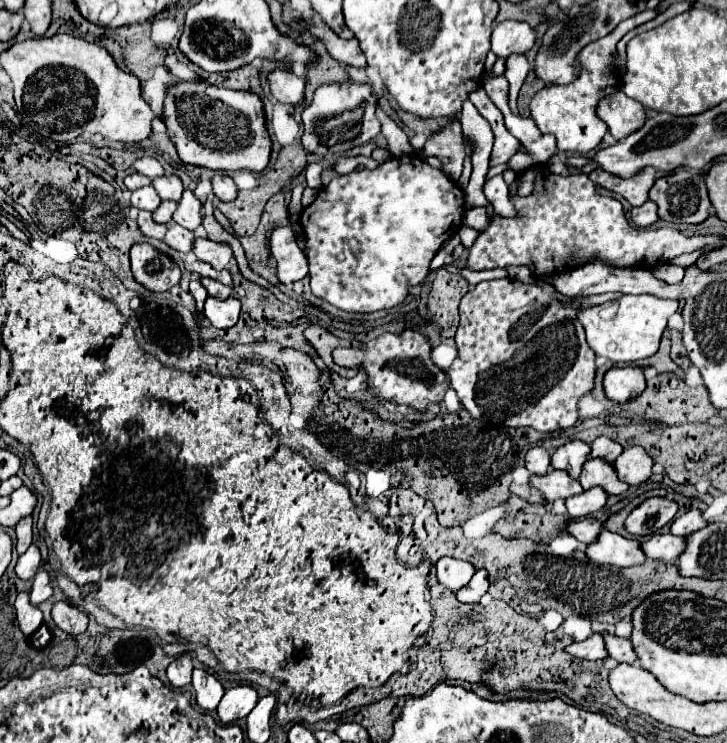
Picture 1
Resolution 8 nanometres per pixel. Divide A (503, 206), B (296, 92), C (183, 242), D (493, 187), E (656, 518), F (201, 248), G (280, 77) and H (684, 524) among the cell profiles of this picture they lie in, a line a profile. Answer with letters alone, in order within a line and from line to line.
A D
B G
C
E
F
H

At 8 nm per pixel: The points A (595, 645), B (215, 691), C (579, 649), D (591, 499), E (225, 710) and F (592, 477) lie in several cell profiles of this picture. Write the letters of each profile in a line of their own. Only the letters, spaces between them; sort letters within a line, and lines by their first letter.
A C
B
D
E
F

